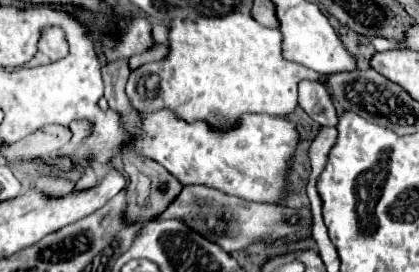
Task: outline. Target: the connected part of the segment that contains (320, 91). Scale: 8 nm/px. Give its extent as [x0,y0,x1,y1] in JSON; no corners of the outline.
[299,79,337,127]

